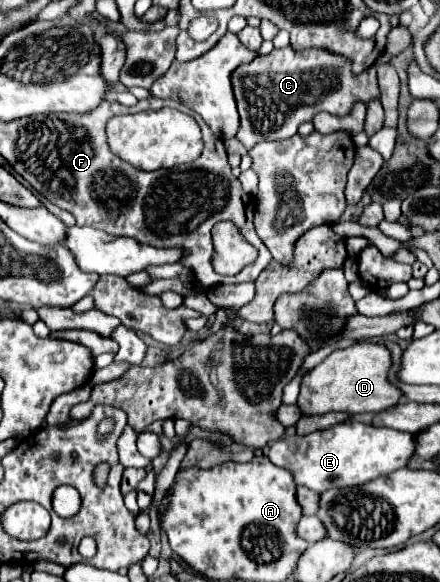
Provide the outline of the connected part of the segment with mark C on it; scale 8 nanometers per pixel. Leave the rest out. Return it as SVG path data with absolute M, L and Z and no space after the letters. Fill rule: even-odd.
M288 46L272 50L266 56L256 56L252 62L238 66L230 82L240 114L240 132L236 138L248 150L262 140L284 140L294 136L302 122L310 122L314 114L322 110L344 116L356 100L368 102L380 96L374 68L354 76L350 72L350 60L322 52L320 48L294 50Z

